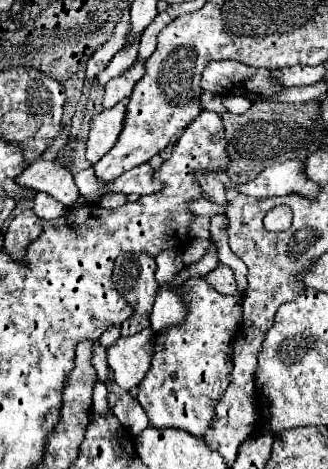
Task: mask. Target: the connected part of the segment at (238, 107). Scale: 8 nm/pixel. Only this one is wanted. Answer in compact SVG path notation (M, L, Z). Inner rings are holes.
M226 95L223 98L223 104L226 109L234 114L242 114L248 111L252 106L252 102L245 97L239 95Z

